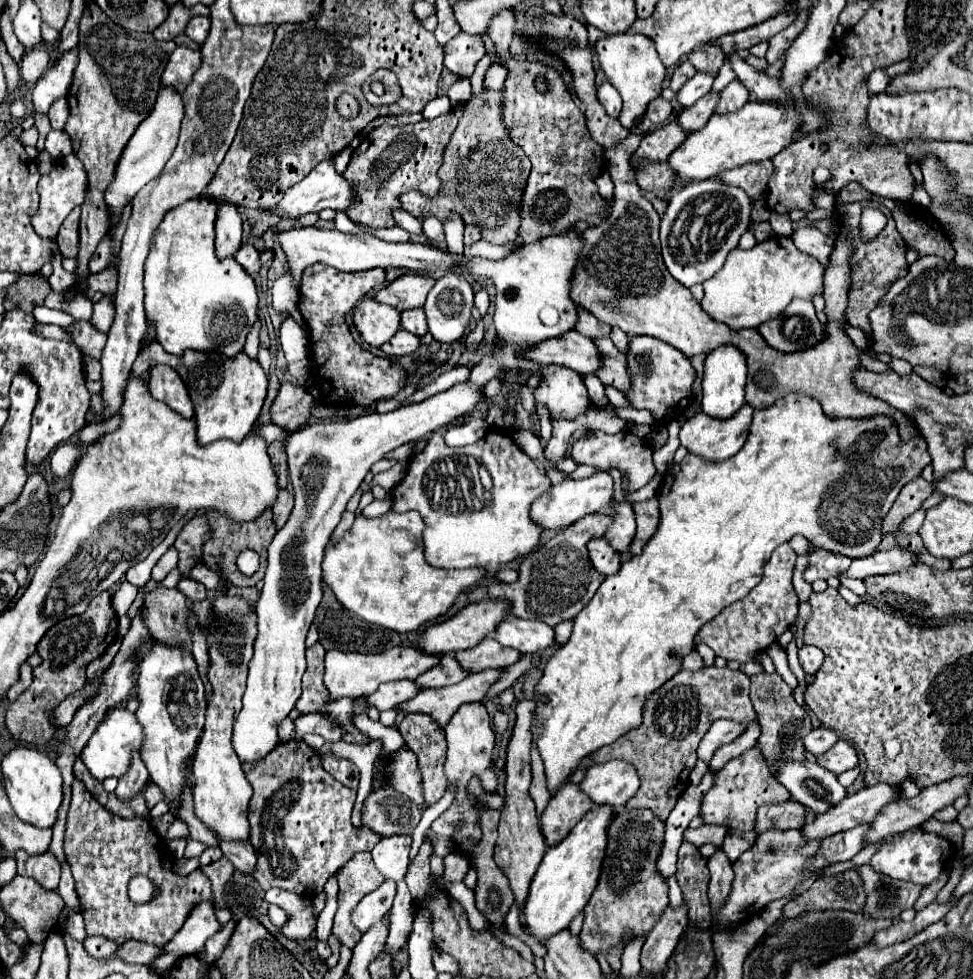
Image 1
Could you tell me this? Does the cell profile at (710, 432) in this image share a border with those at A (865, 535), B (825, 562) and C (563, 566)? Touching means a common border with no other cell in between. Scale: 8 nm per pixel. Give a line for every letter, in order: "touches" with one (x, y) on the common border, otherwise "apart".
A: touches (731, 456)
B: apart
C: apart

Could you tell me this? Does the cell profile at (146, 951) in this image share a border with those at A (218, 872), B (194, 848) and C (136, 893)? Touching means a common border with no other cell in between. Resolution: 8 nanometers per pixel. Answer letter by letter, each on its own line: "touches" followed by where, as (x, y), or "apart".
A: touches (142, 942)
B: apart
C: apart

